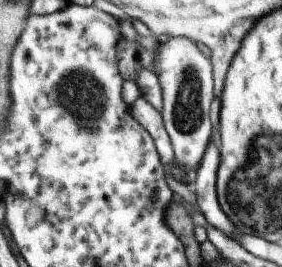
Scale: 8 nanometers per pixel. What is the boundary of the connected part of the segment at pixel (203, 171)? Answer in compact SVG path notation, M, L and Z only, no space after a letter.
M214 139L210 142L197 169L192 189L197 195L199 209L206 216L209 224L220 231L224 230L229 236L237 240L240 232L237 231L235 223L226 215L219 202L217 177L220 164L221 147L218 147L218 141Z

